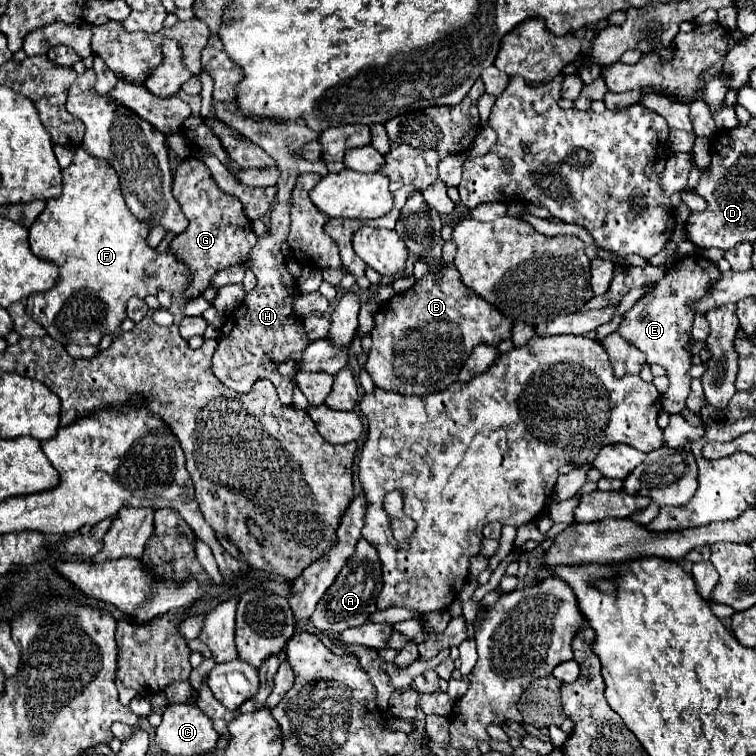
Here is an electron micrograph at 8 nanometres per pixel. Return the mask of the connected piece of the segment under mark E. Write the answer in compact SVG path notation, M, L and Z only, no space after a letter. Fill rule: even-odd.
M701 253L687 255L683 259L677 259L665 273L661 281L657 281L651 291L647 291L621 319L617 333L641 349L647 355L647 363L657 363L667 369L669 377L669 389L661 399L661 405L667 413L681 413L687 407L687 397L691 393L691 355L687 353L687 345L691 341L691 327L693 327L693 311L689 311L689 303L693 299L701 299L701 295L707 293L709 283L717 281L719 269L711 265L707 257Z

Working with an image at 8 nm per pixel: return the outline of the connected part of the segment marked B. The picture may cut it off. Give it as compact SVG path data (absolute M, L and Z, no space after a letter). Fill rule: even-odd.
M445 267L441 271L429 271L409 291L397 293L379 309L379 313L375 315L373 347L369 351L365 369L379 389L397 391L401 395L429 395L443 391L457 381L457 371L463 367L465 359L469 359L469 353L475 345L499 345L509 337L511 323L493 305L469 291L469 287L461 283L455 267Z

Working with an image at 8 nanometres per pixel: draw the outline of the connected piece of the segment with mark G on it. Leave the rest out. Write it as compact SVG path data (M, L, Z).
M183 159L183 161L177 165L175 177L173 177L173 197L179 201L185 217L189 219L189 227L187 227L181 235L173 237L173 241L169 243L167 251L169 251L175 259L179 259L181 263L185 263L185 265L189 267L191 283L189 283L189 287L185 289L183 299L195 299L195 297L199 297L199 295L209 287L211 277L213 277L217 271L227 269L227 267L231 267L231 265L241 265L241 263L247 261L249 251L251 251L253 245L257 243L257 235L251 231L251 221L245 217L241 201L239 201L237 197L233 197L233 195L223 193L223 191L217 187L217 183L213 181L209 169L207 169L201 161L197 161L197 159L191 159L191 161L189 161L189 159Z

